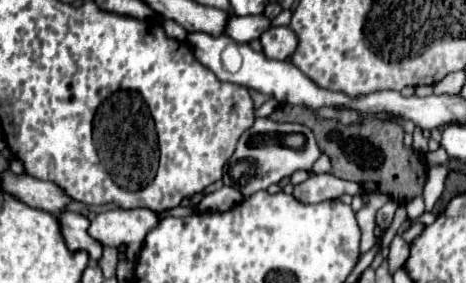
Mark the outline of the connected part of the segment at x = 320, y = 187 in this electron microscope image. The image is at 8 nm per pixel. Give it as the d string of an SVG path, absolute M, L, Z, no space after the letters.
M325 173L325 175L309 175L303 183L293 187L293 195L301 203L321 203L325 199L337 199L343 193L361 195L361 185L353 181L341 181Z

